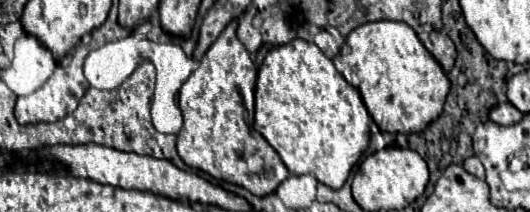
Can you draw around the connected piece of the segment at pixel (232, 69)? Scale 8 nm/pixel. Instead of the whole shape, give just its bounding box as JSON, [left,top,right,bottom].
[178,20,290,196]

